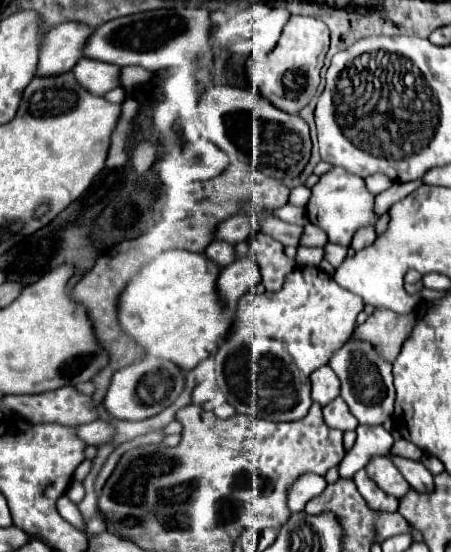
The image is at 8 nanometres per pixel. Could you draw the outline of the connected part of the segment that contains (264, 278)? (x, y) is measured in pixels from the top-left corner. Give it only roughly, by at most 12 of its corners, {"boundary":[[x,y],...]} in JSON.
{"boundary":[[253,233],[251,255],[261,285],[279,291],[295,261],[265,233]]}

